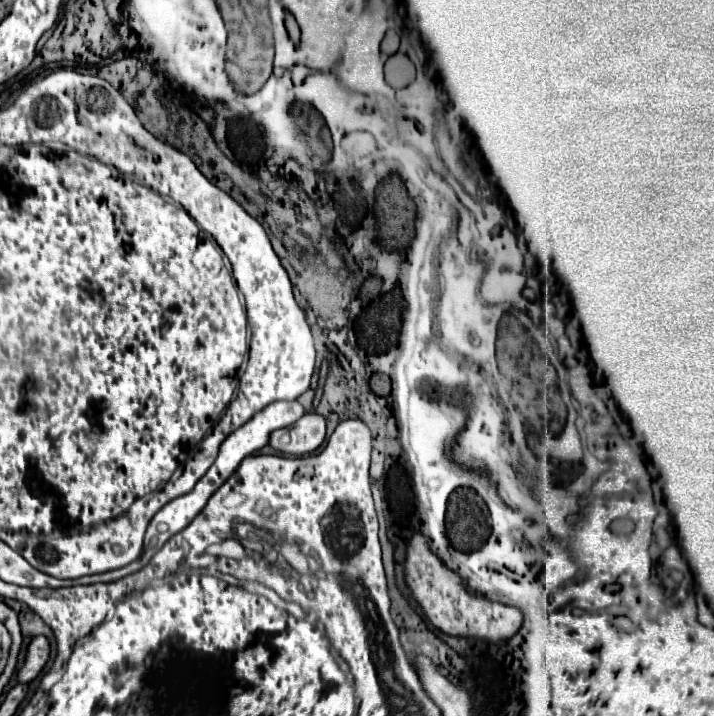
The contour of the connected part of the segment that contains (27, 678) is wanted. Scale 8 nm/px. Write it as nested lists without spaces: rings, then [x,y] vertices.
[[[38,635],[32,639],[28,645],[28,655],[24,667],[18,671],[18,681],[20,683],[30,683],[32,679],[38,677],[38,673],[44,669],[46,661],[50,659],[50,641],[44,635]]]

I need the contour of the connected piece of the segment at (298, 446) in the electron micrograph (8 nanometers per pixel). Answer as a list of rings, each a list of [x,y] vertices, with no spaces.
[[[314,411],[304,413],[296,423],[270,435],[270,445],[286,455],[308,455],[316,451],[326,437],[326,419]]]

